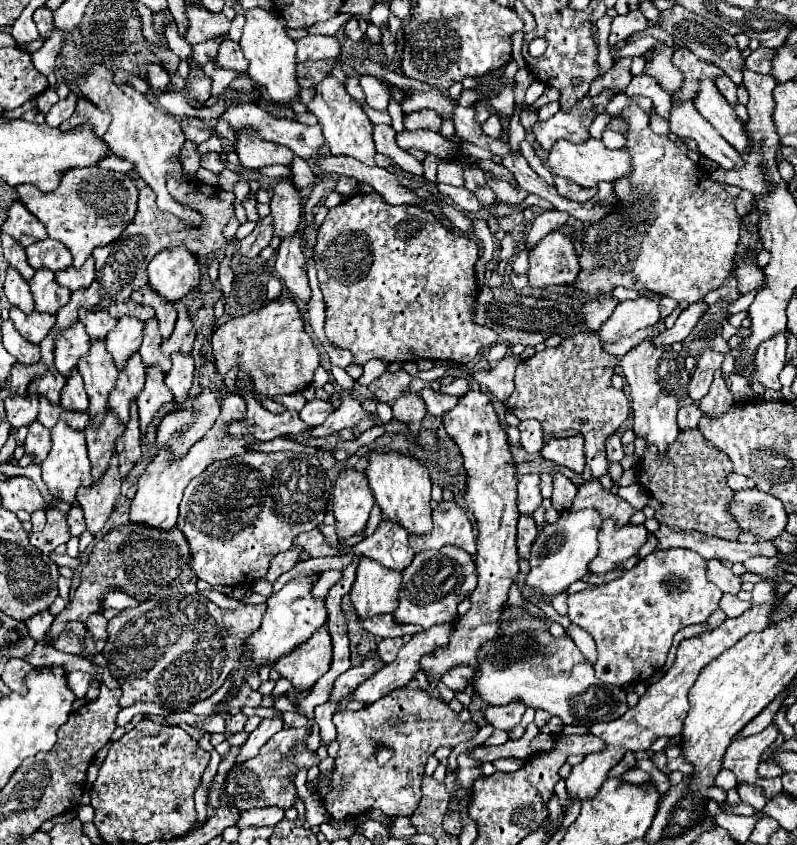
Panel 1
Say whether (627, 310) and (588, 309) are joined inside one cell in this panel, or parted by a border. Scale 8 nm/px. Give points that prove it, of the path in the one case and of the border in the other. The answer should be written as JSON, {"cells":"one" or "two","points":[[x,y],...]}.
{"cells":"two","points":[[595,332],[602,327],[604,321],[614,312],[619,302]]}

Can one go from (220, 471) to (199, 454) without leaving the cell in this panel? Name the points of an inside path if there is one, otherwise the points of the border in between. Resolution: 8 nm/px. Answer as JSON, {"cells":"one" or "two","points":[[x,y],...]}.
{"cells":"two","points":[[177,526],[179,506],[184,489],[190,484],[190,481],[198,478],[208,465],[216,461],[231,459],[232,457],[249,453]]}

